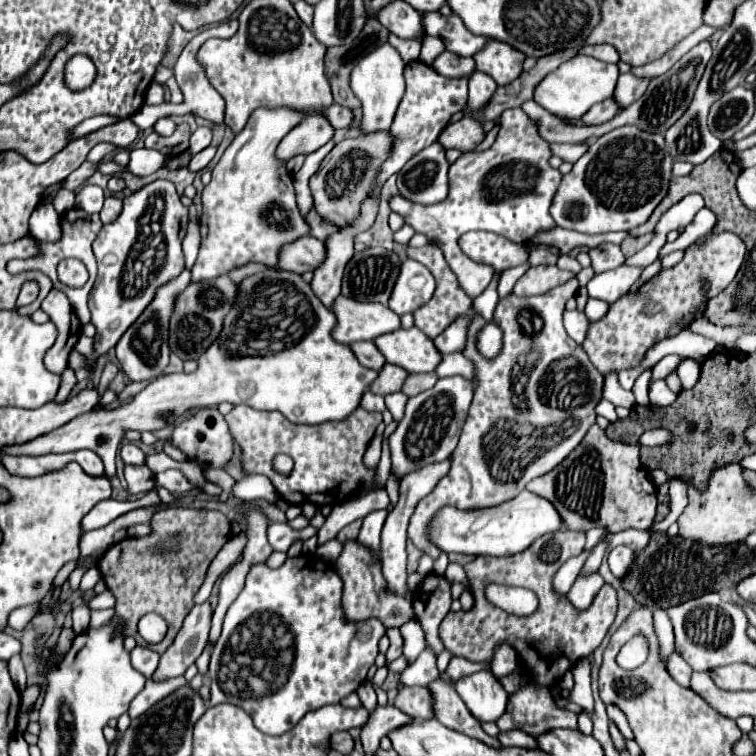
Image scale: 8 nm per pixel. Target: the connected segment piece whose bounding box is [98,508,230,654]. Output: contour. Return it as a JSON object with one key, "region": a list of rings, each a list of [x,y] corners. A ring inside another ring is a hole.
{"region":[[[164,508],[152,516],[150,526],[152,526],[152,532],[148,536],[126,538],[124,542],[114,544],[98,560],[98,570],[108,590],[116,598],[116,614],[122,622],[120,634],[132,636],[140,646],[148,646],[154,652],[164,654],[174,642],[188,614],[188,598],[190,598],[190,608],[192,608],[194,606],[192,598],[202,586],[202,582],[206,580],[210,562],[230,538],[230,522],[218,510],[196,510],[196,508],[168,508],[166,510]],[[172,534],[186,536],[186,542],[180,542],[180,546],[168,554],[152,554],[152,546]],[[148,612],[156,612],[168,622],[168,634],[158,644],[148,644],[136,632],[136,624],[140,616]]]}

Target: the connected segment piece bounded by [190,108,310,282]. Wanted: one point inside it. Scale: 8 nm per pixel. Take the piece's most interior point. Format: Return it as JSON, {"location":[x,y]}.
{"location":[250,178]}

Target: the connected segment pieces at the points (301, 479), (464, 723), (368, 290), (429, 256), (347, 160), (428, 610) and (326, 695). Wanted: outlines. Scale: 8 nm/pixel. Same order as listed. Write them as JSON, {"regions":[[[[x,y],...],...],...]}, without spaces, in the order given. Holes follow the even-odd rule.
{"regions":[[[[244,404],[234,406],[230,414],[226,414],[226,422],[230,426],[230,432],[234,436],[234,440],[238,442],[238,446],[242,448],[242,462],[244,462],[244,470],[246,474],[266,474],[276,492],[280,494],[280,498],[284,498],[290,504],[302,504],[302,502],[312,502],[312,504],[320,504],[324,506],[326,502],[344,502],[350,494],[358,492],[358,486],[368,484],[374,478],[374,470],[368,470],[362,462],[362,456],[366,452],[366,446],[370,442],[370,438],[374,436],[376,426],[382,422],[382,414],[372,414],[372,412],[364,412],[362,408],[356,408],[346,420],[342,422],[322,422],[318,426],[306,426],[306,424],[292,424],[284,418],[284,414],[280,412],[266,412],[266,410],[254,410],[248,408]],[[276,454],[286,454],[294,460],[294,468],[288,476],[280,474],[274,470],[272,460],[276,458]]],[[[434,682],[432,686],[428,686],[432,690],[432,694],[436,694],[438,706],[436,706],[436,720],[442,722],[444,726],[458,730],[466,736],[472,738],[480,738],[482,742],[486,742],[488,746],[500,746],[500,742],[492,736],[488,736],[482,728],[480,722],[466,710],[462,698],[458,696],[456,688],[452,684],[446,682]]],[[[366,248],[354,254],[346,266],[342,296],[358,302],[388,304],[398,274],[400,258],[394,250]]],[[[422,246],[422,248],[408,248],[408,258],[412,260],[418,260],[420,264],[424,264],[432,276],[436,278],[436,292],[434,292],[434,298],[424,304],[422,308],[418,308],[414,312],[414,324],[416,328],[420,328],[428,338],[434,338],[438,334],[442,333],[446,326],[449,326],[456,316],[461,314],[461,299],[469,299],[467,294],[459,287],[455,274],[446,266],[444,262],[444,256],[440,254],[440,250],[436,250],[434,246]]],[[[378,130],[372,134],[360,134],[356,138],[346,138],[336,144],[328,156],[322,160],[322,168],[310,178],[310,190],[314,196],[314,210],[338,228],[350,226],[358,216],[362,202],[372,194],[382,162],[390,156],[394,136],[388,130]]],[[[428,574],[420,588],[416,590],[416,598],[412,598],[414,616],[422,624],[426,634],[426,644],[434,654],[444,650],[444,644],[438,636],[438,626],[442,618],[448,614],[452,604],[452,582],[444,574]]],[[[300,554],[296,558],[288,558],[280,568],[270,568],[264,562],[254,564],[246,576],[246,586],[226,612],[222,636],[218,638],[212,650],[210,706],[224,702],[236,704],[252,716],[258,730],[270,736],[280,736],[292,730],[308,710],[316,710],[326,704],[340,704],[346,696],[356,692],[358,686],[364,684],[368,678],[368,668],[378,656],[378,642],[386,634],[386,626],[378,618],[350,622],[342,610],[342,592],[344,582],[340,574],[314,554]],[[242,630],[256,630],[258,636],[250,640],[250,644],[242,646]],[[244,650],[258,650],[262,664],[266,664],[262,672],[272,666],[272,684],[268,684],[266,680],[260,680],[260,684],[256,682],[260,672],[256,674],[254,668],[246,666]]]]}

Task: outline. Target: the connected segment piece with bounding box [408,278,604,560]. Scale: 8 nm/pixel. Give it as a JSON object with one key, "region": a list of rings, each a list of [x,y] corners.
{"region":[[[570,278],[542,296],[519,298],[511,292],[500,300],[494,310],[494,320],[504,332],[504,338],[500,354],[490,360],[476,348],[476,334],[486,322],[484,318],[472,320],[462,354],[476,364],[478,386],[474,400],[460,442],[452,452],[450,472],[426,498],[420,500],[410,518],[408,538],[434,560],[440,556],[440,550],[428,538],[426,528],[442,506],[482,510],[516,498],[530,480],[552,472],[564,458],[568,458],[590,426],[596,424],[596,406],[602,400],[604,376],[588,360],[588,354],[580,344],[568,342],[570,338],[562,326],[564,304],[576,290],[578,280]]]}

